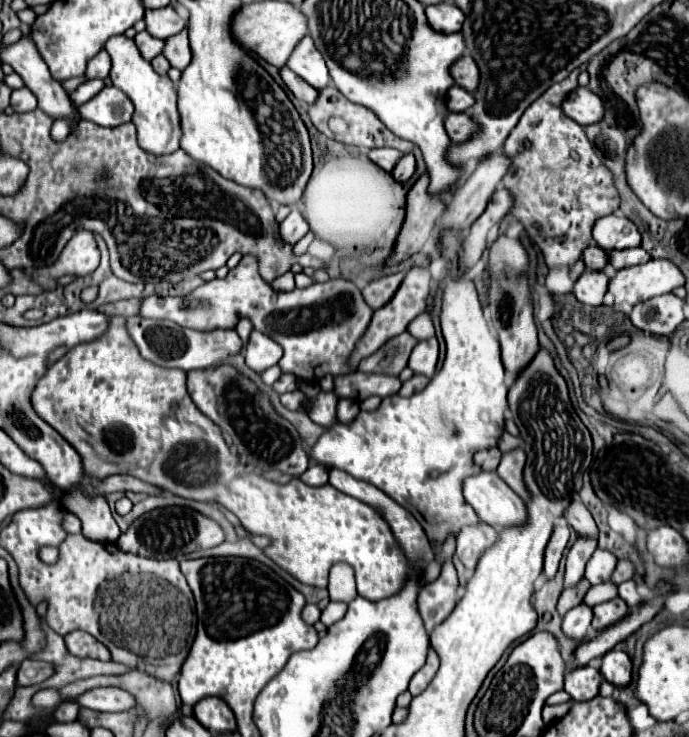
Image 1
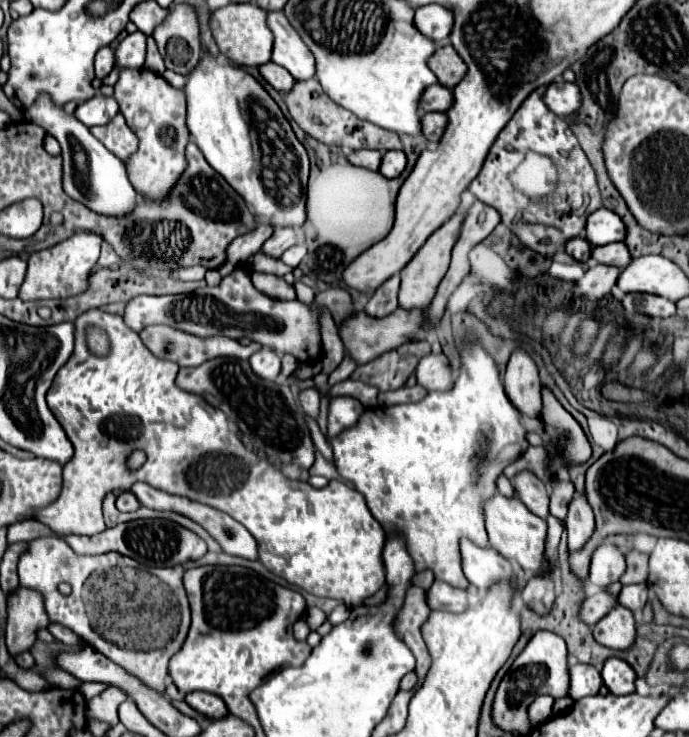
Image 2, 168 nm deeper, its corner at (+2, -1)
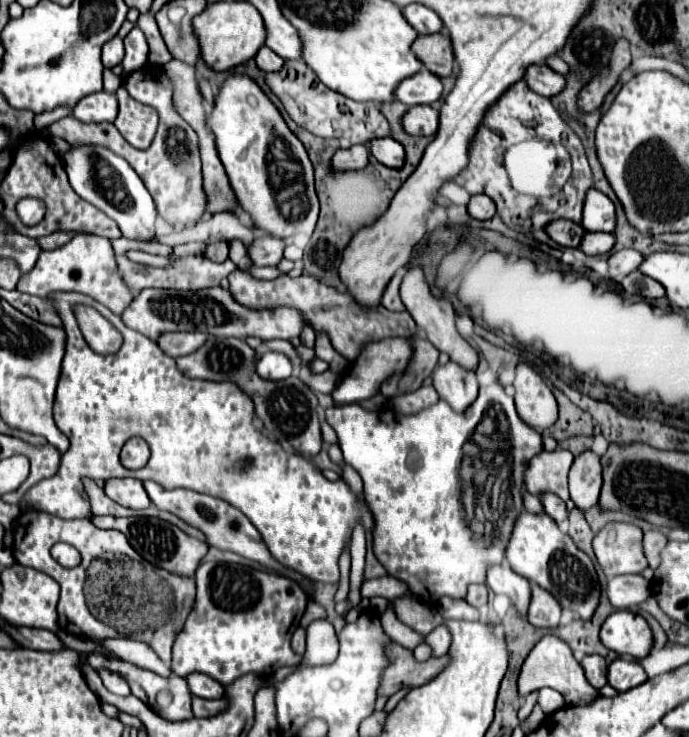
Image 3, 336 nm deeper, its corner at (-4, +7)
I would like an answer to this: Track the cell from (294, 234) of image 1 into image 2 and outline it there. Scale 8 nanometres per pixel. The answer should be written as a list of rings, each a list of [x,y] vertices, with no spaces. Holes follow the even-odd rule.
[[[291,227],[285,229],[275,229],[273,235],[263,243],[261,251],[273,259],[281,259],[283,251],[289,249],[295,243],[295,231]]]

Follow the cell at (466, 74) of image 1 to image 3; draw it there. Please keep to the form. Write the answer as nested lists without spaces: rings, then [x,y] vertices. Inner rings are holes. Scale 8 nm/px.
[[[423,35],[413,43],[413,51],[421,57],[423,65],[437,77],[449,77],[453,73],[453,49],[451,39],[437,35]]]

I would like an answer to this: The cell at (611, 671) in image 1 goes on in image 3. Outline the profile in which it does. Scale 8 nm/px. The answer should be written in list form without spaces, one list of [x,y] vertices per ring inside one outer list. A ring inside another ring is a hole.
[[[617,657],[609,665],[609,685],[617,691],[629,691],[647,679],[641,663],[629,657]]]

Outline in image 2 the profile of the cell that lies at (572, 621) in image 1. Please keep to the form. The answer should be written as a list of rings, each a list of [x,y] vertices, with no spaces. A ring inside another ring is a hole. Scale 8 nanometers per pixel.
[[[601,589],[601,591],[597,591],[595,595],[591,595],[591,597],[585,599],[579,617],[581,617],[583,623],[587,623],[587,625],[593,627],[593,625],[595,625],[597,621],[601,621],[603,615],[607,615],[615,605],[619,605],[617,595],[609,593],[607,589]]]

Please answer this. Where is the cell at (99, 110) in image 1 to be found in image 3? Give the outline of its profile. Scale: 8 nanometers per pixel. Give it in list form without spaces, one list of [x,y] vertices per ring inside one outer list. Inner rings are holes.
[[[97,91],[83,97],[71,111],[71,115],[83,123],[113,123],[117,117],[117,97],[115,93]]]

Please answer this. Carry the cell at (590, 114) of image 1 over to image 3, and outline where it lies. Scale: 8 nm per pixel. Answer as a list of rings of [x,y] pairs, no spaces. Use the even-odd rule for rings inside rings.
[[[535,65],[533,69],[529,69],[529,73],[525,75],[525,81],[527,85],[543,95],[543,97],[553,97],[553,95],[559,95],[565,85],[567,85],[567,79],[565,75],[553,71],[549,65]]]

